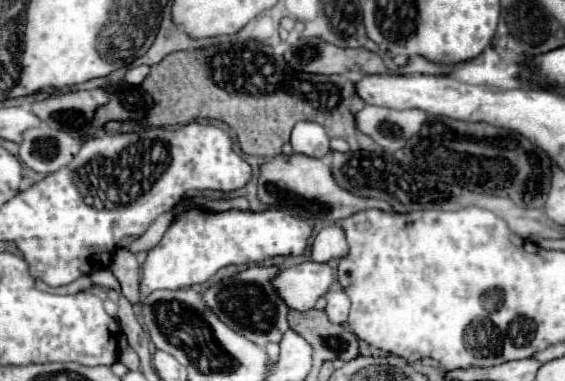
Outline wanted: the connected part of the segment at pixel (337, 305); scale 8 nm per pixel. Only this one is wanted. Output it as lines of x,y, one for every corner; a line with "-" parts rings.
338,289
338,291
328,291
326,293
326,313
330,317
330,321
336,321
336,323
346,323
348,319
348,313
350,313
350,299
348,295

